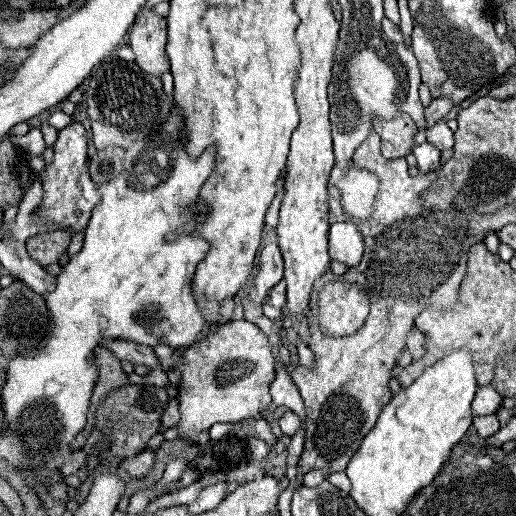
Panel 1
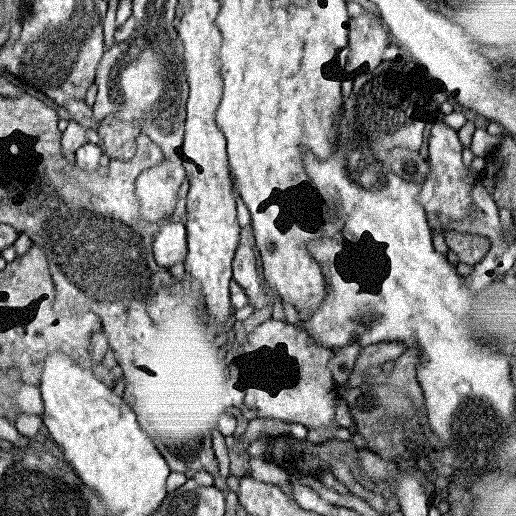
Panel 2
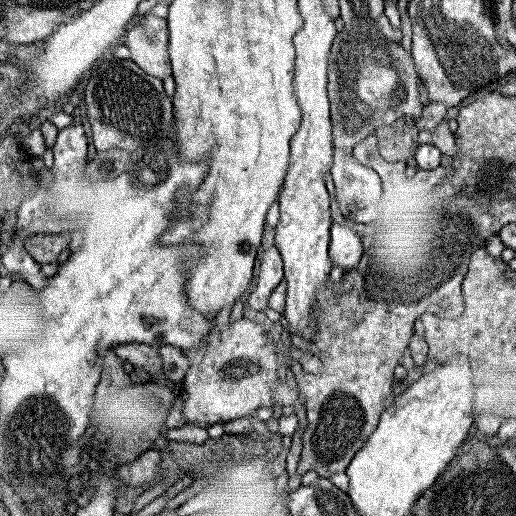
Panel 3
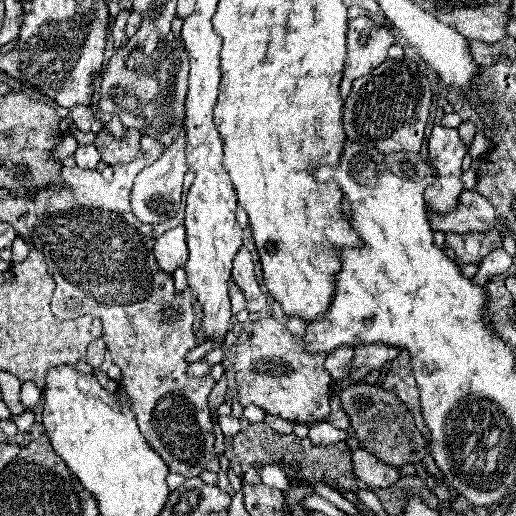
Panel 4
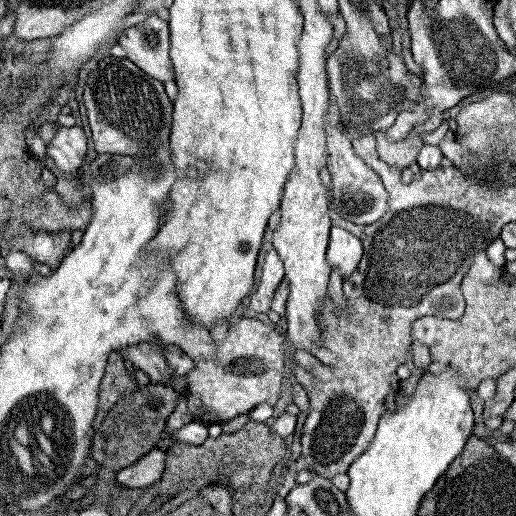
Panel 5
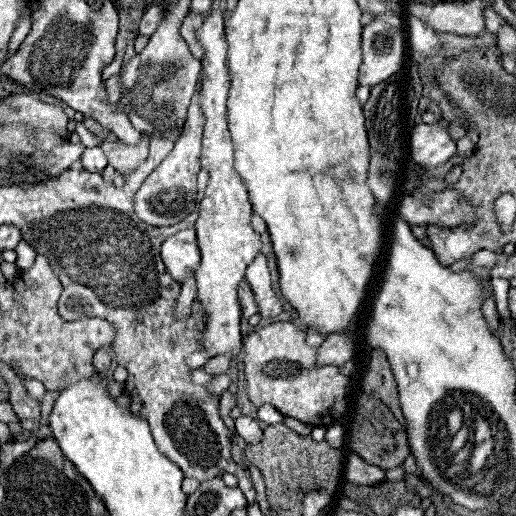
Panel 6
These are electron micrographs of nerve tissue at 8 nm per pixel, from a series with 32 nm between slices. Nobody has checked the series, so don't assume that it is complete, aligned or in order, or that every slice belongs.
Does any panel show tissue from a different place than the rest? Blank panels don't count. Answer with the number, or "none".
none

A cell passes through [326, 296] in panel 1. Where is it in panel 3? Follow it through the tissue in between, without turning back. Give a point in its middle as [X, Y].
[343, 313]

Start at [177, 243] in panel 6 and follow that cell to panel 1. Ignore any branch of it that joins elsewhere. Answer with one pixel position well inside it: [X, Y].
[346, 242]

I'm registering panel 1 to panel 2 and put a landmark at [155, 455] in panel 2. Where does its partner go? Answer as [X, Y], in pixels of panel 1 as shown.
[360, 455]

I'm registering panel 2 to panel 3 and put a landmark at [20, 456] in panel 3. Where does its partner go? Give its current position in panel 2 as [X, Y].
[495, 456]

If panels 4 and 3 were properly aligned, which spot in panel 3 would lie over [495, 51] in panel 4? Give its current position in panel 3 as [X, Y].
[20, 51]

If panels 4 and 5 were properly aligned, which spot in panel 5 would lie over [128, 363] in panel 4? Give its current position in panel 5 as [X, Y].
[387, 363]

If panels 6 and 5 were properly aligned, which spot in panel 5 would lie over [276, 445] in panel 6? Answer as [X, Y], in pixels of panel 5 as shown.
[256, 442]

